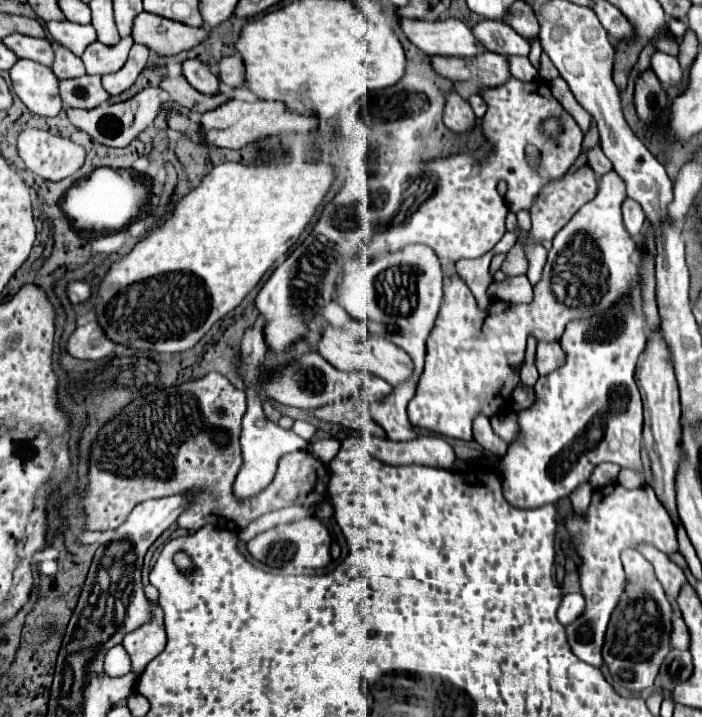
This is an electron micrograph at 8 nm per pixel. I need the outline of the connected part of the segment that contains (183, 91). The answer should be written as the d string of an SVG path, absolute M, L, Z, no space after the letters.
M168 76L168 78L164 78L160 82L160 88L166 90L176 104L180 104L180 106L184 106L184 108L188 108L192 112L198 112L198 114L202 114L204 110L214 110L224 100L228 100L228 96L224 96L224 94L216 94L216 96L198 94L198 90L194 90L186 82L184 76L176 76L176 78L170 78Z

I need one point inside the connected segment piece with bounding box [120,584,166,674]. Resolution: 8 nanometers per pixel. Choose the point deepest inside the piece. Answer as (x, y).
(145, 643)

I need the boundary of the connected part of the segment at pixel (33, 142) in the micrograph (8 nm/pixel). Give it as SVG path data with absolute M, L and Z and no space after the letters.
M26 128L18 136L18 156L34 174L58 182L82 168L86 152L70 138Z

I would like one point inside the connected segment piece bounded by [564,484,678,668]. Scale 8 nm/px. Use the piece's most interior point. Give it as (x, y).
(617, 518)

